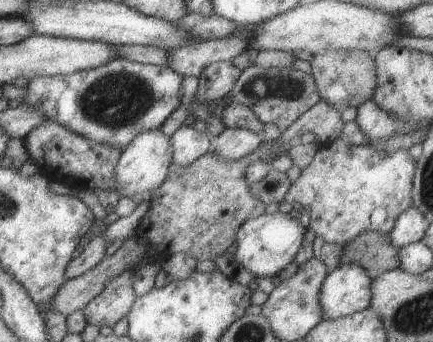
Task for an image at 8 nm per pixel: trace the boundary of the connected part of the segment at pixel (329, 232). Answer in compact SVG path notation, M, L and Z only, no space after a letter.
M337 138L317 150L313 161L302 169L299 178L291 183L284 200L302 205L302 215L307 218L309 229L317 236L323 237L325 242L344 245L363 232L390 233L398 217L413 206L411 193L415 171L416 162L409 155L408 149L381 153L375 149L374 143L357 146Z

